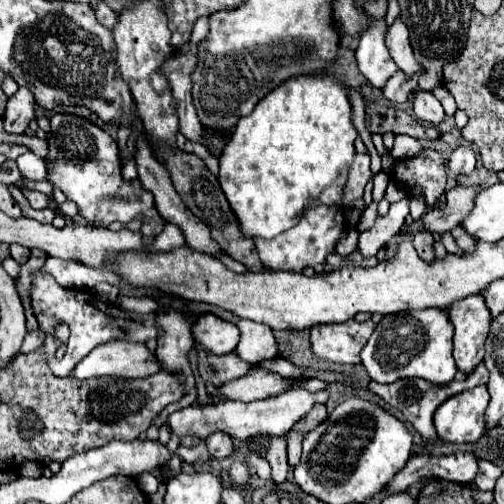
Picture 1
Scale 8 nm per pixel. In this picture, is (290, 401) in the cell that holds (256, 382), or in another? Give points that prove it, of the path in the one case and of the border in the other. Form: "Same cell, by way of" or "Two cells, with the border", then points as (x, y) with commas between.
Two cells, with the border (228, 400), (243, 402), (259, 401), (279, 395), (295, 386)

